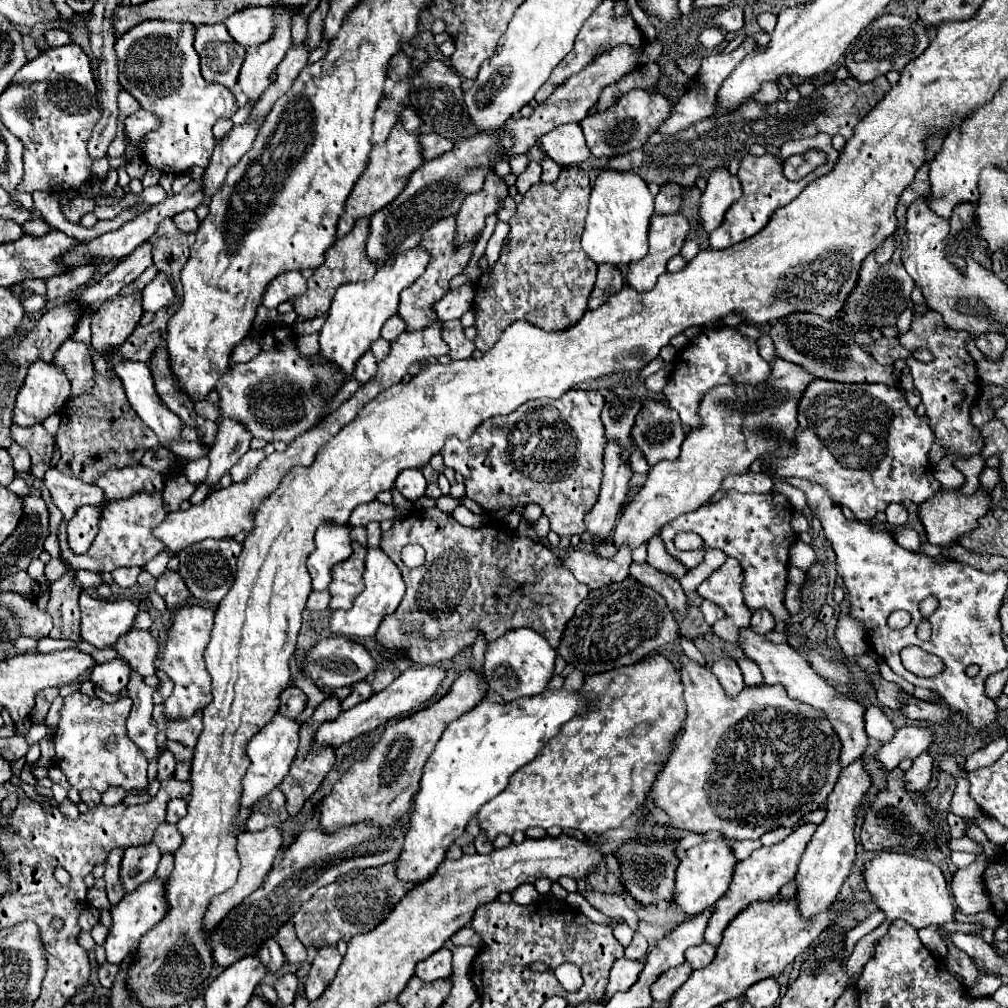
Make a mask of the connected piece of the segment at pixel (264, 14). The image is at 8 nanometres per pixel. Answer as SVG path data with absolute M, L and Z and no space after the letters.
M252 6L232 14L224 24L238 44L258 46L268 42L272 32L276 32L276 14L272 6Z

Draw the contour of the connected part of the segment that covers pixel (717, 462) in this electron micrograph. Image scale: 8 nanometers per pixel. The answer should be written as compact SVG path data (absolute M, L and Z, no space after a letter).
M774 358L770 376L764 384L722 384L708 390L700 402L700 428L692 428L692 432L686 434L682 452L674 462L660 462L650 468L646 484L638 494L632 496L626 510L618 518L618 524L612 532L614 542L620 546L616 556L600 558L576 550L562 558L564 566L572 570L572 574L590 590L628 578L632 550L636 546L648 542L654 534L660 532L664 524L678 518L680 514L688 514L700 508L714 492L720 490L720 484L726 476L748 472L756 458L770 454L772 448L778 446L774 436L784 436L788 444L794 442L794 432L798 428L796 410L800 396L812 378L814 376L804 372L804 368L798 364Z

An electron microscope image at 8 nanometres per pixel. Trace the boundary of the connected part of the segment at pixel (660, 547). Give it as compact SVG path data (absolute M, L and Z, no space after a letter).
M654 536L650 542L648 542L648 562L650 566L654 566L656 570L672 576L672 578L682 578L686 574L684 566L666 552L662 540L658 536Z

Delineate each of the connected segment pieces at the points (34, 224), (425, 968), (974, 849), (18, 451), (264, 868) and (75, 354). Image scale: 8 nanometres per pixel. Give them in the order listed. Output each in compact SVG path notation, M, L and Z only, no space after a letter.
M38 218L38 220L28 220L24 224L24 232L26 234L34 234L34 236L44 236L48 230L54 230L44 218Z
M440 948L428 960L422 960L416 966L416 976L424 982L434 982L440 978L450 978L452 974L452 952L448 948Z
M968 836L958 838L958 840L948 840L950 850L962 850L962 852L972 852L972 854L980 854L980 844L976 844L974 840L970 840Z
M12 444L8 448L8 452L12 456L12 462L14 462L16 472L28 472L30 470L30 456L28 456L28 452L24 448L20 448L18 444Z
M272 826L272 828L264 828L260 832L250 832L250 830L244 830L238 834L238 854L240 854L240 862L242 862L242 868L240 868L240 874L238 874L238 882L228 890L228 892L222 892L220 896L214 896L208 904L208 910L206 910L206 916L204 916L204 932L208 934L212 928L216 928L220 924L220 920L236 906L240 904L248 894L252 894L264 880L264 876L270 872L270 868L274 866L274 860L278 856L282 848L282 828L280 826Z
M66 340L58 350L56 356L52 360L52 364L56 368L60 368L66 378L70 380L70 396L68 402L84 392L92 390L94 382L94 366L92 366L92 358L86 350L86 346L82 342L74 342L74 340Z

